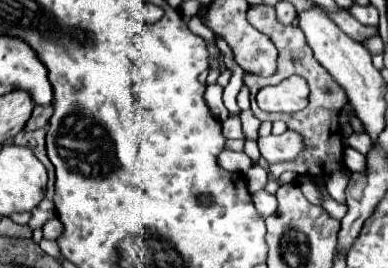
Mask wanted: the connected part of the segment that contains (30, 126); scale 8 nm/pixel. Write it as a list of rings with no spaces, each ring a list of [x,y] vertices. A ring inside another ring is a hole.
[[[40,108],[40,112],[34,112],[34,116],[28,120],[24,130],[36,130],[36,128],[44,126],[44,122],[48,120],[48,114],[50,114],[50,108]]]

